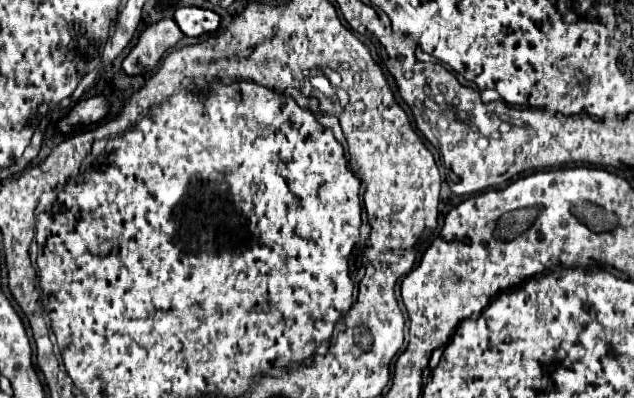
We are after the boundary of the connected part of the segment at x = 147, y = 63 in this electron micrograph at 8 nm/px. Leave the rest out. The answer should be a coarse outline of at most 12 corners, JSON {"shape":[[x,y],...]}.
{"shape":[[171,18],[141,30],[123,60],[131,76],[149,72],[183,38]]}

